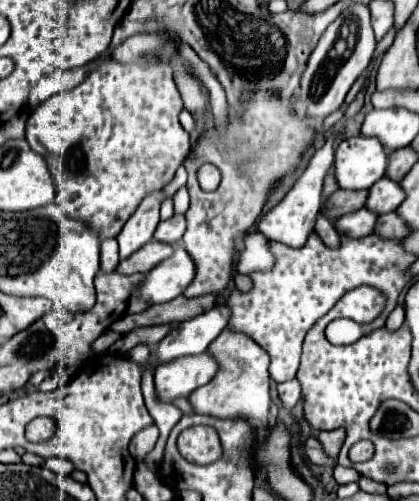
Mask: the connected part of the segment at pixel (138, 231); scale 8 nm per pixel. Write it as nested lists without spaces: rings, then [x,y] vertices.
[[[180,165],[176,175],[174,175],[174,179],[162,191],[148,195],[138,205],[134,215],[126,221],[126,225],[122,227],[120,235],[116,237],[118,245],[120,245],[120,261],[128,259],[132,253],[136,253],[140,247],[144,247],[152,239],[152,235],[154,235],[154,231],[156,231],[158,223],[160,223],[160,217],[158,217],[160,203],[166,197],[172,197],[182,185],[186,185],[186,177],[188,177],[186,167]]]

